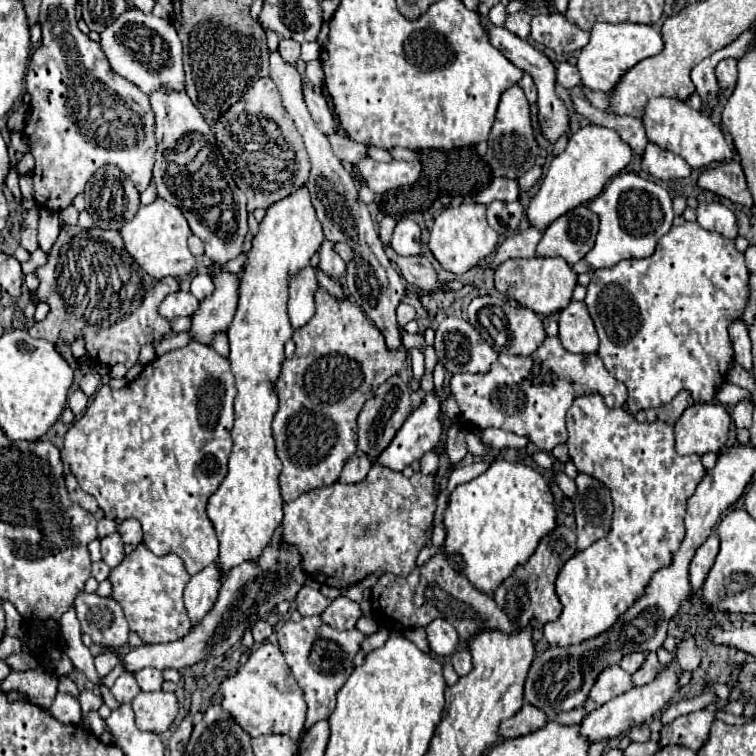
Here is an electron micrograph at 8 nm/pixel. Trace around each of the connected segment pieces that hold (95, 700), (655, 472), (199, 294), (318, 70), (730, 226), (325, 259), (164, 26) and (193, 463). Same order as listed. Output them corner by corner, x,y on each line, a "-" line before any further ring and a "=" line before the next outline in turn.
83,690
83,692
79,694
79,702
81,702
83,714
87,714
89,710
97,710
97,708
103,704
103,698
101,698
101,696
97,696
97,694
93,694
93,692
=
595,392
575,398
567,412
567,432
567,448
571,460
575,462
579,472
595,476
597,480
603,480
607,484
607,488
611,490
615,512
609,534
593,542
587,550
571,556
563,564
555,580
555,592
563,604
563,612
555,622
545,624
543,628
545,638
551,646
573,646
603,634
633,606
635,600
643,596
651,576
673,562
673,554
679,550
685,538
685,504
705,476
701,456
679,456
675,452
673,426
661,420
641,424
623,408
607,408
603,398
599,398
599,394
=
197,274
191,280
191,294
199,300
203,300
205,296
209,296
213,292
213,280
209,274
=
311,60
311,62
307,62
305,76
307,76
307,80
309,80
313,86
323,86
323,82
325,82
325,76
323,76
321,62
319,62
319,60
=
707,202
697,206
697,222
707,228
723,234
725,238
737,238
737,220
735,214
721,202
=
323,240
321,244
321,250
319,250
319,256
321,256
321,262
319,262
319,268
329,274
331,278
337,278
341,274
345,274
345,262
339,258
339,254
333,250
333,242
331,240
=
131,6
99,36
99,44
111,68
141,88
145,94
151,94
155,90
185,90
181,42
169,18
155,18
153,14
143,14
139,8
=
189,342
185,348
179,348
179,350
173,350
173,352
167,352
163,356
155,358
125,388
115,390
111,386
101,386
95,392
93,400
89,400
89,406
87,406
85,414
65,434
63,460
69,464
71,474
77,478
77,482
81,484
81,488
87,494
95,496
95,500
99,502
99,508
105,512
105,516
111,518
111,520
115,520
115,518
119,518
119,520
127,520
127,518
139,520
141,526
143,526
143,544
149,550
153,550
155,554
167,554
167,552
177,554
183,560
185,570
189,574
195,574
195,572
203,570
205,566
209,566
211,562
215,562
217,556
219,556
219,540
217,540
215,528
213,528
213,524
211,524
211,520
207,516
207,500
219,488
219,484
223,482
223,478
227,476
227,460
229,460
229,454
231,454
233,398
235,398
235,394
237,394
237,388
235,388
235,378
233,378
231,368
229,368
229,360
223,358
223,356
219,356
213,348
209,348
205,344

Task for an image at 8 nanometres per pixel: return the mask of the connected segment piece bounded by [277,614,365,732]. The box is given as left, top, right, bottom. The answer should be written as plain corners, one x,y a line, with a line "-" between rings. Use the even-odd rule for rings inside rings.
315,614
315,616
303,616
299,622
287,620
277,632
277,638
285,662
291,668
309,706
305,728
303,728
303,732
307,732
315,722
329,718
331,710
335,708
335,694
339,692
343,682
351,676
353,658
361,650
361,642
365,640
365,636
359,630
339,632
329,624
325,624
321,616

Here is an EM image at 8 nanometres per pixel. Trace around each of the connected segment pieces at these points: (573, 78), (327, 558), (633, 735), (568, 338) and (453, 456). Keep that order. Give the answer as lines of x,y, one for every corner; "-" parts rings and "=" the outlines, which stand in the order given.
569,62
557,64
557,82
559,82
563,88
579,86
579,84
581,84
581,74
579,74
577,66
573,66
573,64
569,64
=
375,464
367,478
357,484
335,482
325,488
305,492
297,500
285,504
285,518
281,524
281,540
299,548
303,556
303,570
321,586
347,588
361,582
367,574
397,574
407,576
415,568
419,550
427,544
429,528
433,524
435,502
435,474
413,474
405,478
401,472
393,472
=
647,722
641,724
641,726
633,726
633,728
629,730
629,738
631,738
633,742
647,742
649,736
651,736
651,730
649,730
649,724
647,724
=
571,302
559,314
559,340
565,350
575,354
595,354
599,338
583,302
=
453,424
449,430
447,430
447,440
445,440
445,446
447,446
447,456
449,456
449,466
455,468
467,454
467,444
465,444
465,432
459,424

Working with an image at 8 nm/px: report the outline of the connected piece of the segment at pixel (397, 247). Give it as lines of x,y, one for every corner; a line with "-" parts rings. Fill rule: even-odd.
409,218
399,220
395,226
395,232
393,232
391,248
399,256
419,256
419,252
421,252
421,228
419,228
419,224
409,220

